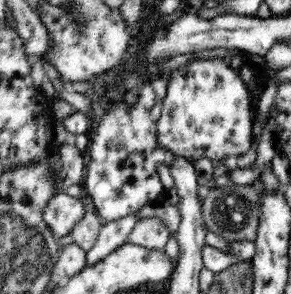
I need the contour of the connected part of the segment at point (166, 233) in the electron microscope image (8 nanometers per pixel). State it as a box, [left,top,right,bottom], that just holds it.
[130,217,171,252]

